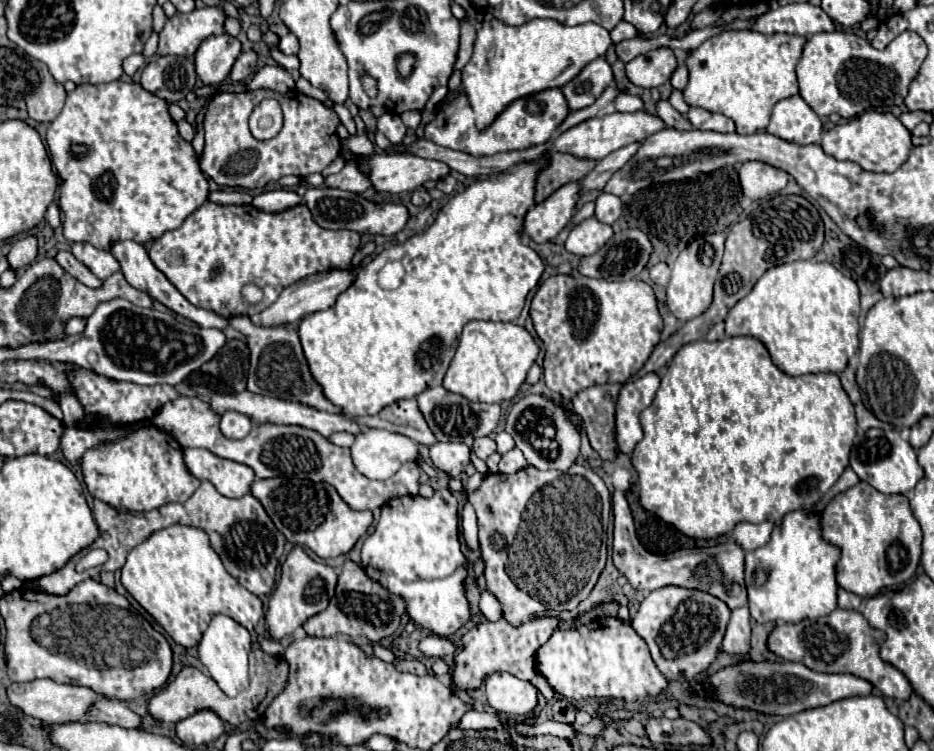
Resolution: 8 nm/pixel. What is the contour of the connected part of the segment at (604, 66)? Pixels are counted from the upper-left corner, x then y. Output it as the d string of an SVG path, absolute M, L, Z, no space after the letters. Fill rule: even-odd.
M597 58L589 62L561 90L567 98L569 110L581 110L581 108L591 106L611 82L613 82L613 72L611 72L609 62L605 58Z

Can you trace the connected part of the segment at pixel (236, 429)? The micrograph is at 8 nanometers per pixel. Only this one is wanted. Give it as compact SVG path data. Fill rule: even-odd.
M225 412L221 420L221 432L227 438L245 438L253 428L253 422L249 416L241 412Z

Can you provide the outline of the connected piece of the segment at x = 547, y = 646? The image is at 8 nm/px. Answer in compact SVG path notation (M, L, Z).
M603 618L597 626L579 626L571 630L555 630L553 636L537 650L537 670L547 678L551 688L567 700L583 698L619 698L625 702L645 698L649 694L659 694L667 686L665 676L653 664L645 640L633 630L631 624L619 618Z

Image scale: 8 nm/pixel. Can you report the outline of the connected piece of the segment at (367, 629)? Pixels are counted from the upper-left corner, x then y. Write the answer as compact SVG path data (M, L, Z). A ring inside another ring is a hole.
M345 560L343 572L339 574L335 598L325 608L325 612L319 612L317 616L311 616L303 624L303 628L309 636L345 634L345 636L351 636L351 638L365 636L371 642L379 642L379 640L389 638L389 636L395 634L403 614L405 614L405 600L401 596L391 594L379 582L371 580L359 564L355 564L351 560Z

